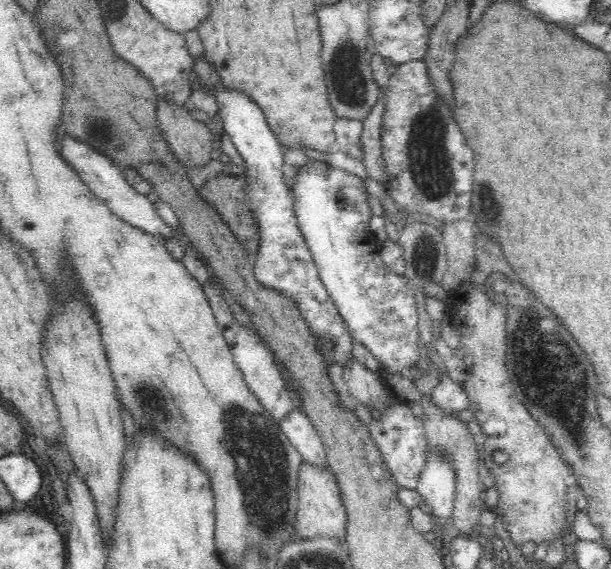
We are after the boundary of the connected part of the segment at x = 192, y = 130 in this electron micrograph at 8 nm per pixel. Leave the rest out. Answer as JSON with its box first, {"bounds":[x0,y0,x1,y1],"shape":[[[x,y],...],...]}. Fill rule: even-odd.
{"bounds":[157,98,213,168],"shape":[[[158,98],[157,122],[164,140],[183,168],[201,167],[211,160],[213,131],[208,122],[194,119],[184,104]]]}

